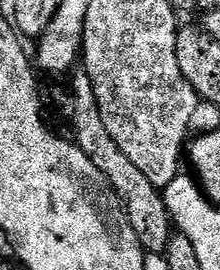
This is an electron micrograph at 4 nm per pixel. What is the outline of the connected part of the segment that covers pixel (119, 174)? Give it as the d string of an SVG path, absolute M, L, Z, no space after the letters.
M78 71L73 74L74 85L74 120L72 122L72 140L74 144L100 167L100 171L108 179L108 183L114 189L114 194L122 200L122 208L126 211L126 218L132 223L132 231L140 239L143 250L151 253L165 253L166 244L172 236L172 222L170 213L166 209L165 196L116 147L116 139L108 135L108 127L104 127L104 115L100 115L100 103L96 103L96 91L92 87L92 79L85 71Z

